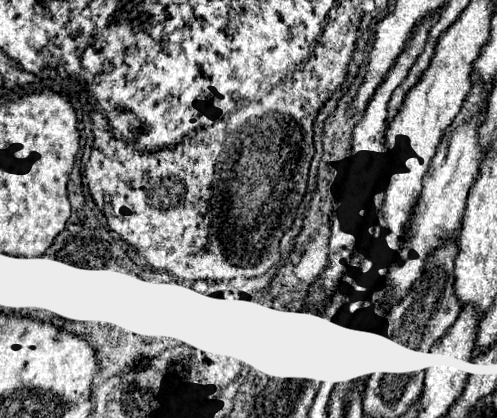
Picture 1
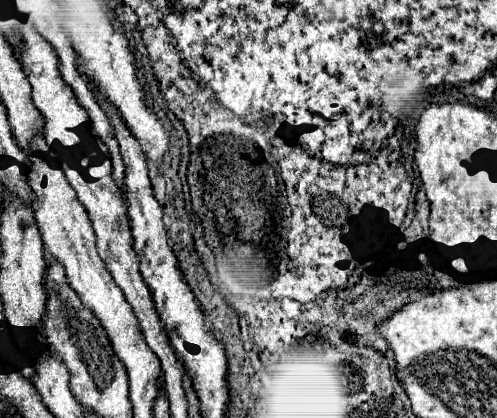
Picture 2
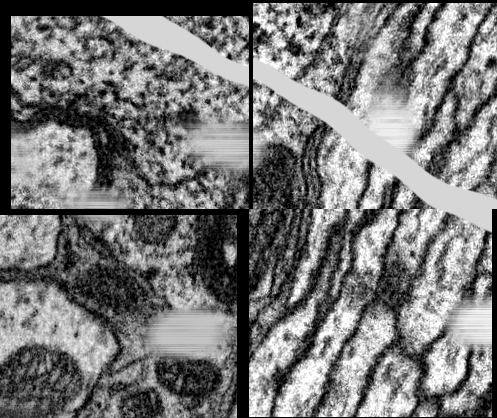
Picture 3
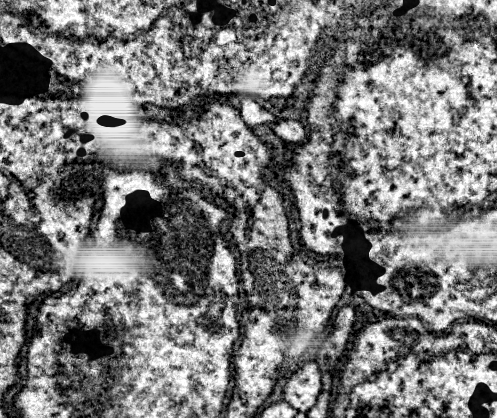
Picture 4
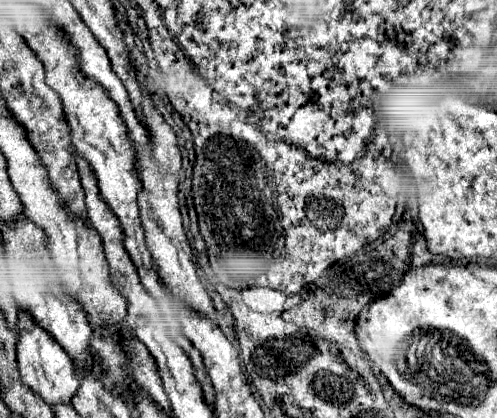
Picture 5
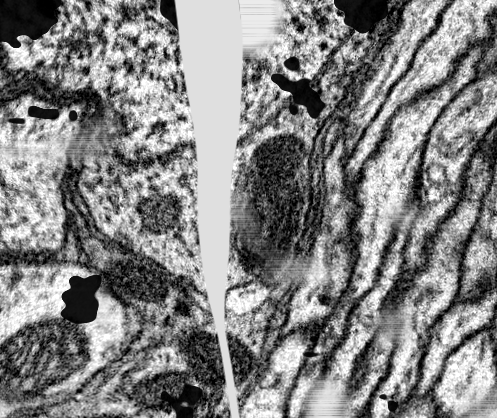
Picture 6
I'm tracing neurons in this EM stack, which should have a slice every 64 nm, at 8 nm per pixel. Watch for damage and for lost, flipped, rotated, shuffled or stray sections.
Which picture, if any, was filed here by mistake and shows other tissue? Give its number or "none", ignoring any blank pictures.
4

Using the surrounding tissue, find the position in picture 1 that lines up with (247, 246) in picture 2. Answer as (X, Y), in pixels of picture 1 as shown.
(251, 230)

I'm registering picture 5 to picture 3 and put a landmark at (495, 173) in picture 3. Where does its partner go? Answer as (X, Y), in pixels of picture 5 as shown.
(10, 180)

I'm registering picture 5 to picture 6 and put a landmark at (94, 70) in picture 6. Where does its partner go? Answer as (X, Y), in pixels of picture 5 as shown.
(382, 69)

